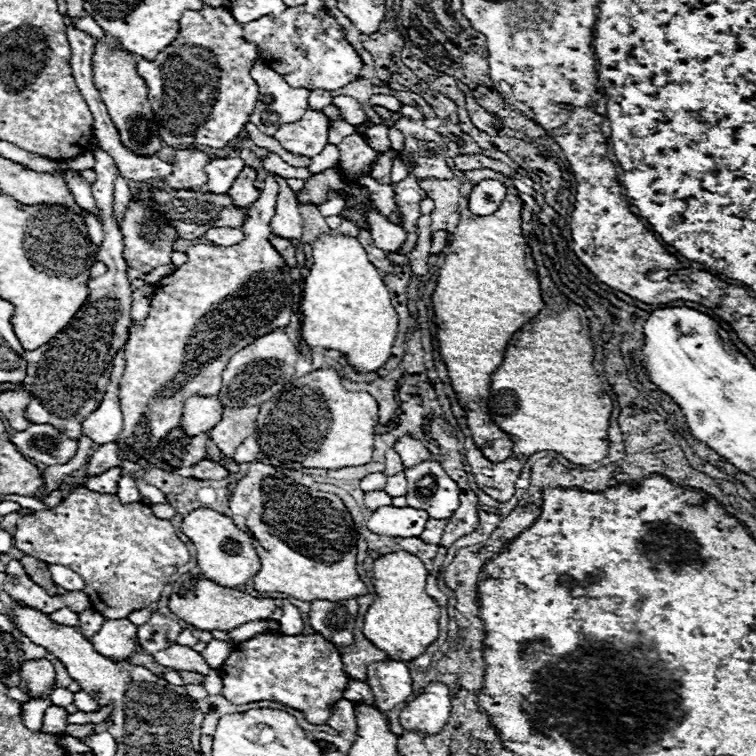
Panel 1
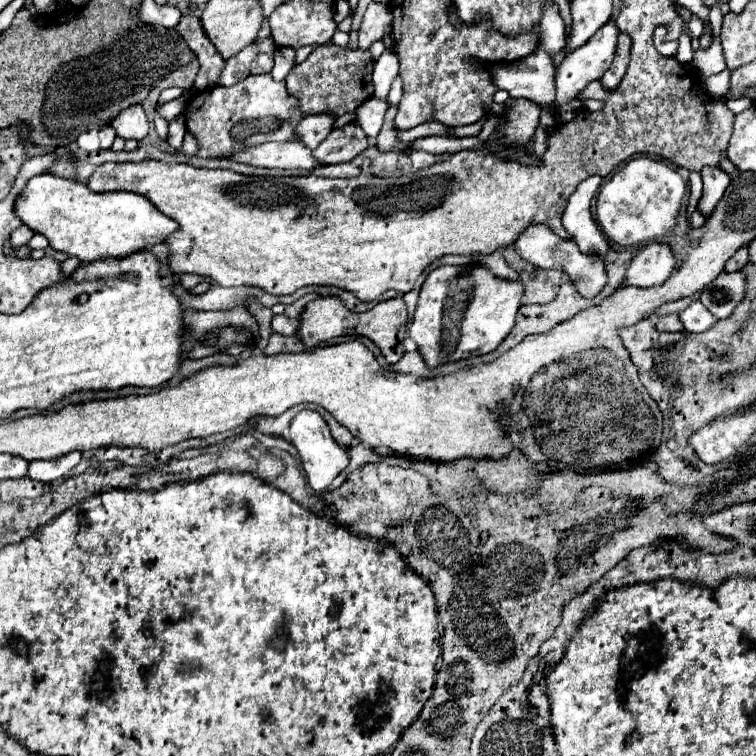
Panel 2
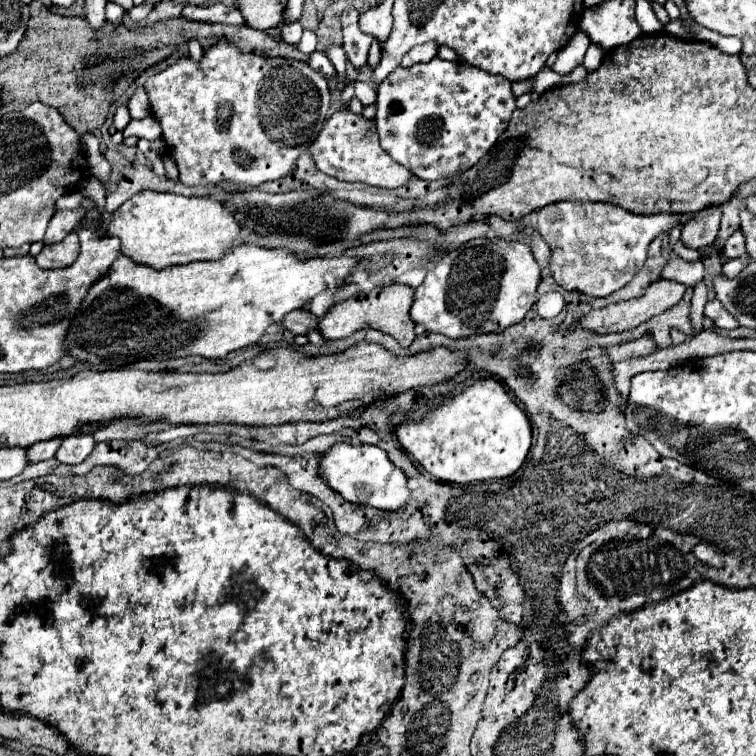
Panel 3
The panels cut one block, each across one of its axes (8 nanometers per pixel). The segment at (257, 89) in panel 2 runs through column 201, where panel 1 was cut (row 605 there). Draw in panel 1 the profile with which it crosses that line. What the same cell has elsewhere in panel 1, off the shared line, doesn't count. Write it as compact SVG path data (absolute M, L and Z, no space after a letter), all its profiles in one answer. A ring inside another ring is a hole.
M78 488L70 492L56 508L32 512L20 518L14 528L14 546L26 556L34 556L52 564L62 564L78 572L86 582L84 592L88 594L92 608L100 612L106 620L126 618L132 610L140 610L146 606L154 608L160 600L162 588L168 584L168 578L190 560L186 544L176 536L176 528L170 524L170 520L156 518L148 504L122 504L116 494L98 494L88 488Z

